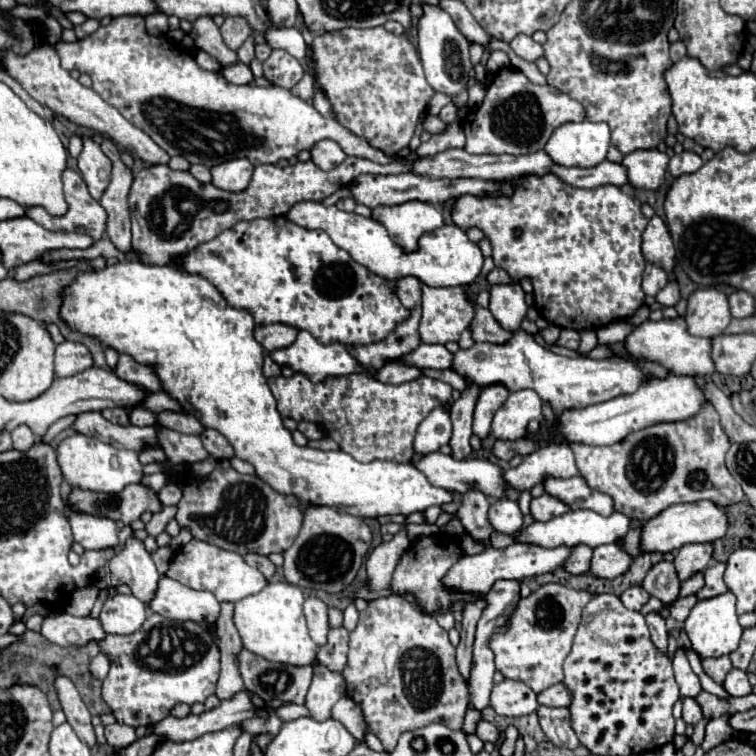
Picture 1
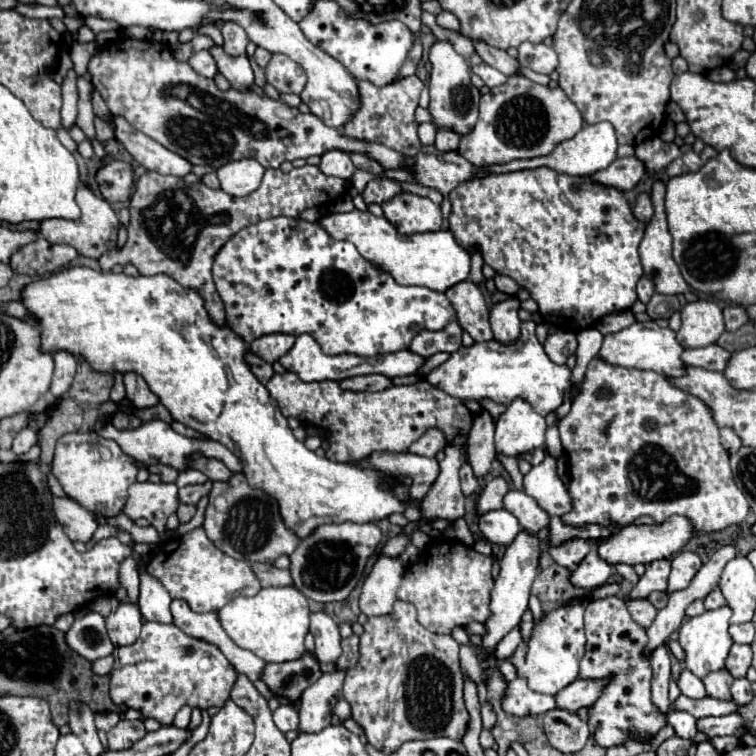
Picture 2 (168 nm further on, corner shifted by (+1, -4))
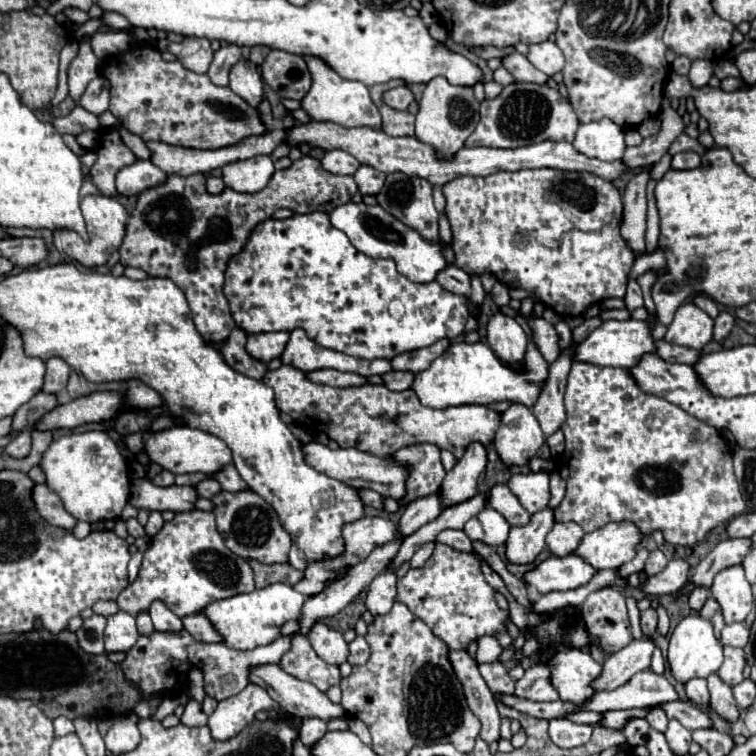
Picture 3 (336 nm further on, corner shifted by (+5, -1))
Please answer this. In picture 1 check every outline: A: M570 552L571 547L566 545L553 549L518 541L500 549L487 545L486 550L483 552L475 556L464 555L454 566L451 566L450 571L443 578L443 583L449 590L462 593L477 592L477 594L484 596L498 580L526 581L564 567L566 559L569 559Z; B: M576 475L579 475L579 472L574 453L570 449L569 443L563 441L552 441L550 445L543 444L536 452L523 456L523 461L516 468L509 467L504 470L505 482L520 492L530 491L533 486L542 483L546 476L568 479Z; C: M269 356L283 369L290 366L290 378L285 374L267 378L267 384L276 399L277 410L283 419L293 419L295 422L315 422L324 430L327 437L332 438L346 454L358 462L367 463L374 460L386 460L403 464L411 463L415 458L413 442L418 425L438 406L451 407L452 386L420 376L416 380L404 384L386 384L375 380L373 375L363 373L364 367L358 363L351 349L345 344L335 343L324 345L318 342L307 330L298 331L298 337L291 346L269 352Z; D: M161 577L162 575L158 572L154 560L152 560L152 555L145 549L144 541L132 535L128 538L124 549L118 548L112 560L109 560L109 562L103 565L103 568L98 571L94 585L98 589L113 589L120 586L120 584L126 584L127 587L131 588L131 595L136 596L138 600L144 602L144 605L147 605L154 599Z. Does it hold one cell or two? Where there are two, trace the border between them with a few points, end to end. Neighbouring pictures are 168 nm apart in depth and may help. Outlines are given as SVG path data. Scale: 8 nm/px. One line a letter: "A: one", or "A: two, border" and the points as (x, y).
A: one
B: one
C: two, border (290, 372), (303, 373), (315, 382), (351, 372), (362, 373)
D: one

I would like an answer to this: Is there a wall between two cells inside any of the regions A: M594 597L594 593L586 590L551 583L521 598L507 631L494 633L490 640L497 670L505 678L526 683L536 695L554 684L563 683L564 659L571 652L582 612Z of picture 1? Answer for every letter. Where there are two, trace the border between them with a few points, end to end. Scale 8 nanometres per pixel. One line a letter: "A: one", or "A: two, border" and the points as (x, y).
A: one

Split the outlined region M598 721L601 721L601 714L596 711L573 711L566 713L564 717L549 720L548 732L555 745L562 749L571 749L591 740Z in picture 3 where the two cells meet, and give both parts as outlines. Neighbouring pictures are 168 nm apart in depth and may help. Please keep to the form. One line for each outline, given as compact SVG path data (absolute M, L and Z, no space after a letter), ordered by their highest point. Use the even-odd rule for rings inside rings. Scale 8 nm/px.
M589 710L573 711L566 713L564 719L569 719L572 723L598 726L598 721L601 721L601 714Z
M564 717L549 720L548 732L555 745L562 749L580 747L589 742L594 726L572 723Z

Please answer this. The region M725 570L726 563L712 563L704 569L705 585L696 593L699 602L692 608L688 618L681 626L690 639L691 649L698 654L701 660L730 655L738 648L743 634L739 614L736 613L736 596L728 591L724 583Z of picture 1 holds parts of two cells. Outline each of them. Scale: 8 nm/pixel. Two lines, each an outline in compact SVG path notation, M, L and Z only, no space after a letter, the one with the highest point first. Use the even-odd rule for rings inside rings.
M712 563L704 569L705 585L696 593L696 597L699 601L707 600L707 598L715 598L728 591L728 587L724 583L725 570L726 563Z
M727 591L715 598L700 600L690 611L681 627L690 639L691 649L698 654L701 660L730 655L738 648L743 628L739 623L739 614L736 613L736 602L736 596Z

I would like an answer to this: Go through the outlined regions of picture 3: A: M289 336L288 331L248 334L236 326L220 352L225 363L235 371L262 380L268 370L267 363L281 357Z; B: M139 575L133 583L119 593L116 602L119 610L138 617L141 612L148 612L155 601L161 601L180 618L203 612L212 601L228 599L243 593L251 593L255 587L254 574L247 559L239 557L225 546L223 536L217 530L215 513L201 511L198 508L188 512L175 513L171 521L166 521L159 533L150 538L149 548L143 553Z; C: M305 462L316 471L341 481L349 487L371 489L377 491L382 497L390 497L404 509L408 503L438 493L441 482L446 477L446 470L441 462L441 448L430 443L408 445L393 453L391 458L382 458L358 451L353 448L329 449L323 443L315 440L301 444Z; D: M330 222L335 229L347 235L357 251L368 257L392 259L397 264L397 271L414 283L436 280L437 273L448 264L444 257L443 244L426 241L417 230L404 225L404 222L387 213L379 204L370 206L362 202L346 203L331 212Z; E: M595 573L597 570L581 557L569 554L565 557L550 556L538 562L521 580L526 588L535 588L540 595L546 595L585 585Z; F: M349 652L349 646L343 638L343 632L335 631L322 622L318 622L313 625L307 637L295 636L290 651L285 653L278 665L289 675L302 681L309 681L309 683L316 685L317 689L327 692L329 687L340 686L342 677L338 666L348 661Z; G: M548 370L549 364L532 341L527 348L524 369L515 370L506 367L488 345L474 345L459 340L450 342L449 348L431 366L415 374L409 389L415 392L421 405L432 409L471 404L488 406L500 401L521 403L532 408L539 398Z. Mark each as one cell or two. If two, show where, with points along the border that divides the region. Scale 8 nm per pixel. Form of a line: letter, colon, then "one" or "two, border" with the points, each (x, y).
A: two, border (248, 334), (244, 349), (251, 356), (266, 364)
B: one
C: two, border (390, 459), (403, 465), (407, 471), (407, 476), (404, 480), (405, 492), (397, 501)
D: one
E: one
F: two, border (307, 637), (313, 650), (319, 656), (337, 666)
G: one

